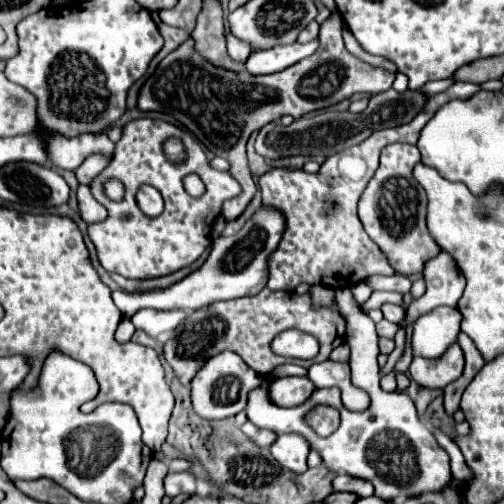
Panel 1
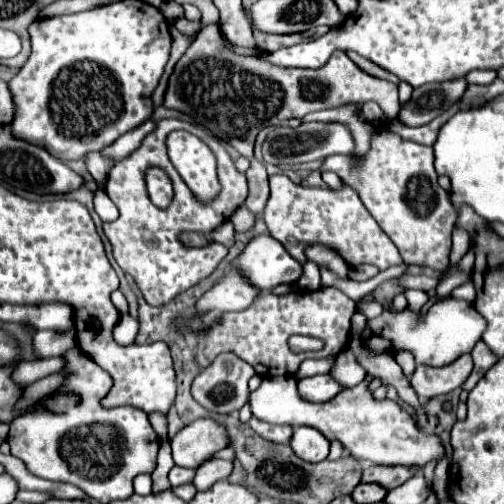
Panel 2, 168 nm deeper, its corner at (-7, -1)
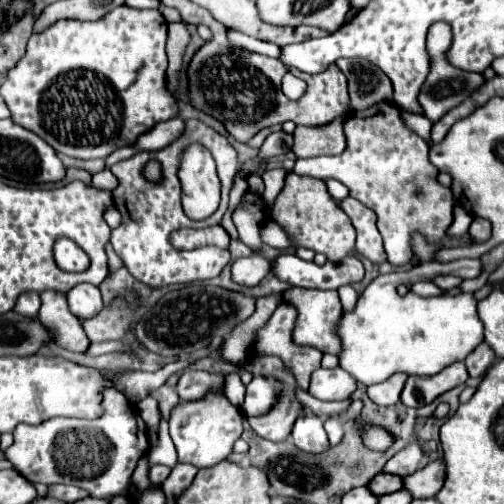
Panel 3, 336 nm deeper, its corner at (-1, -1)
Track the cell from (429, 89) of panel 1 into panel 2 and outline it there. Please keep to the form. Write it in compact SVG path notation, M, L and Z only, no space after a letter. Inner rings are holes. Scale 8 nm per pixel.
M475 70L465 76L467 84L489 84L495 78L497 78L497 72L493 72L493 70Z

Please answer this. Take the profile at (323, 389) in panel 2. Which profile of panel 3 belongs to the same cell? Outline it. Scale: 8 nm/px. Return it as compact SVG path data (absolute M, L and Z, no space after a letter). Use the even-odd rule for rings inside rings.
M339 366L333 370L319 368L311 376L309 394L319 400L347 400L355 390L357 390L357 380Z

